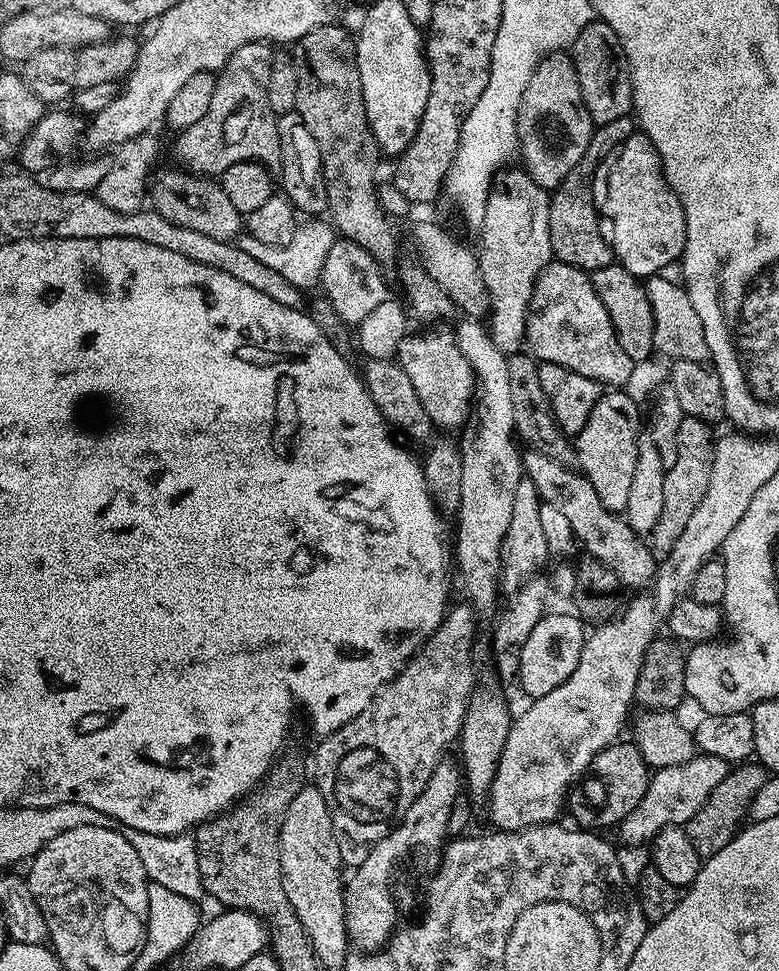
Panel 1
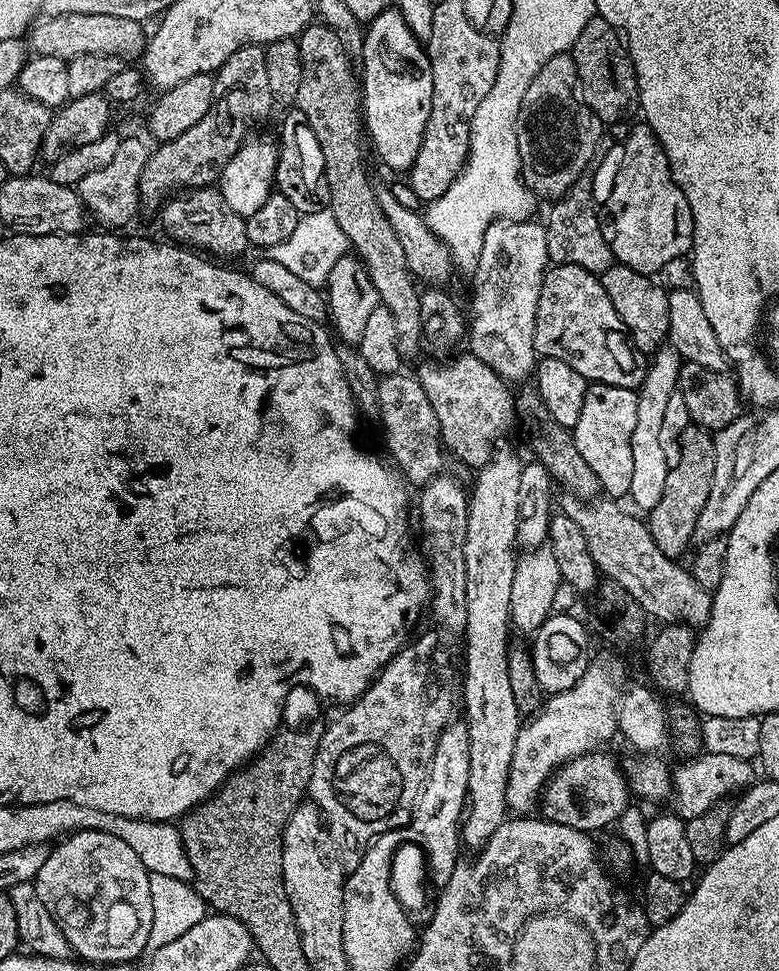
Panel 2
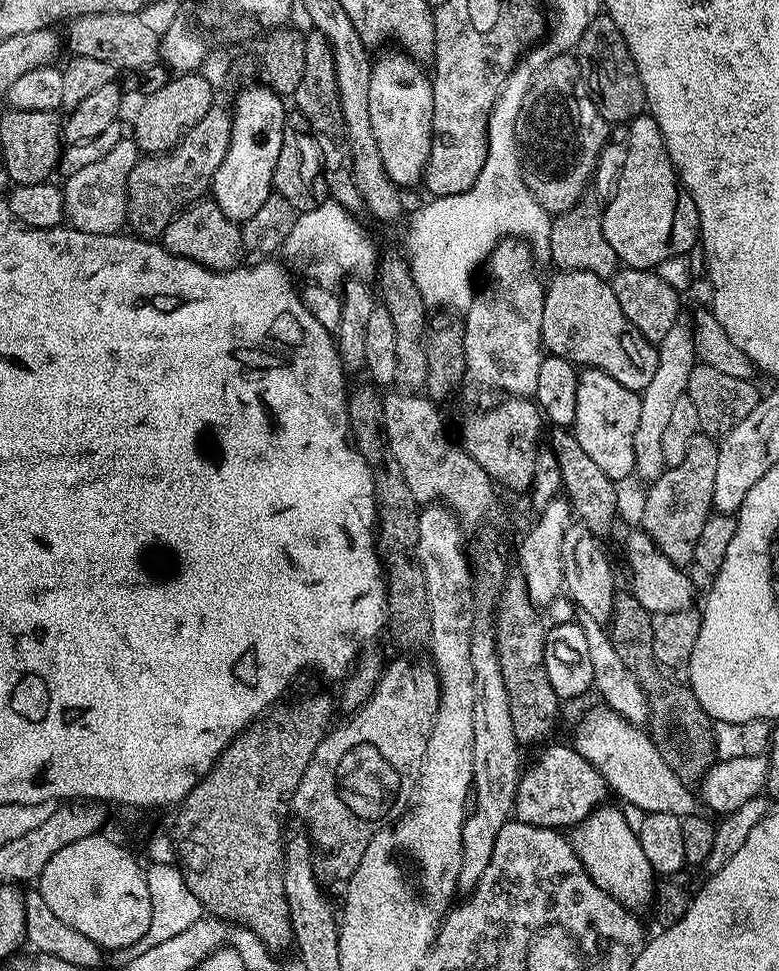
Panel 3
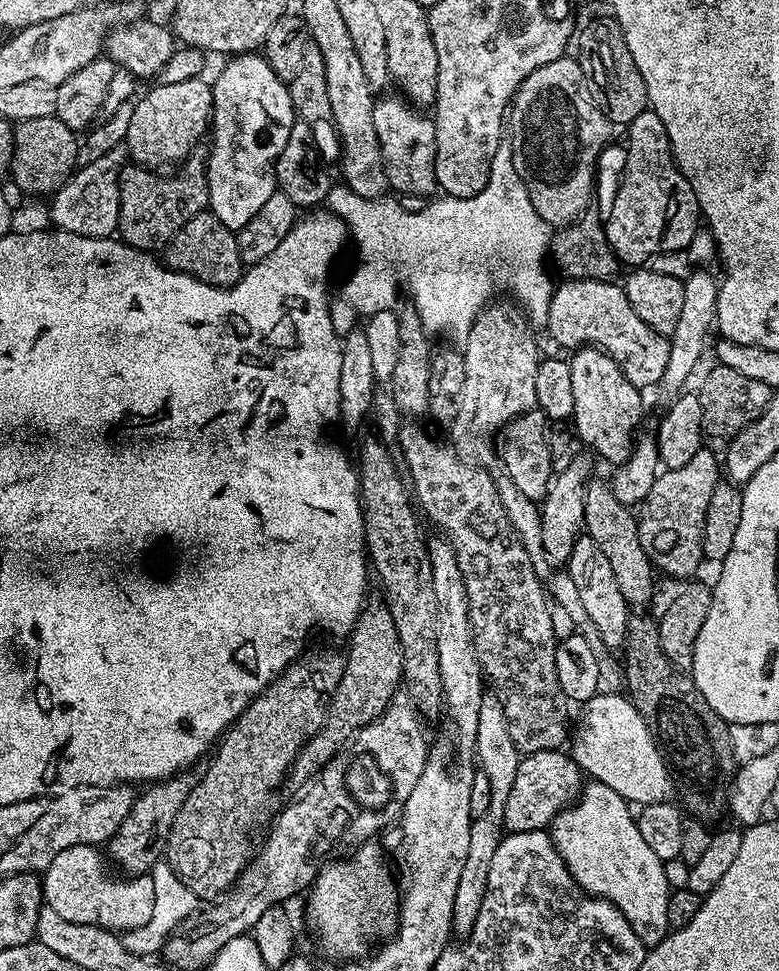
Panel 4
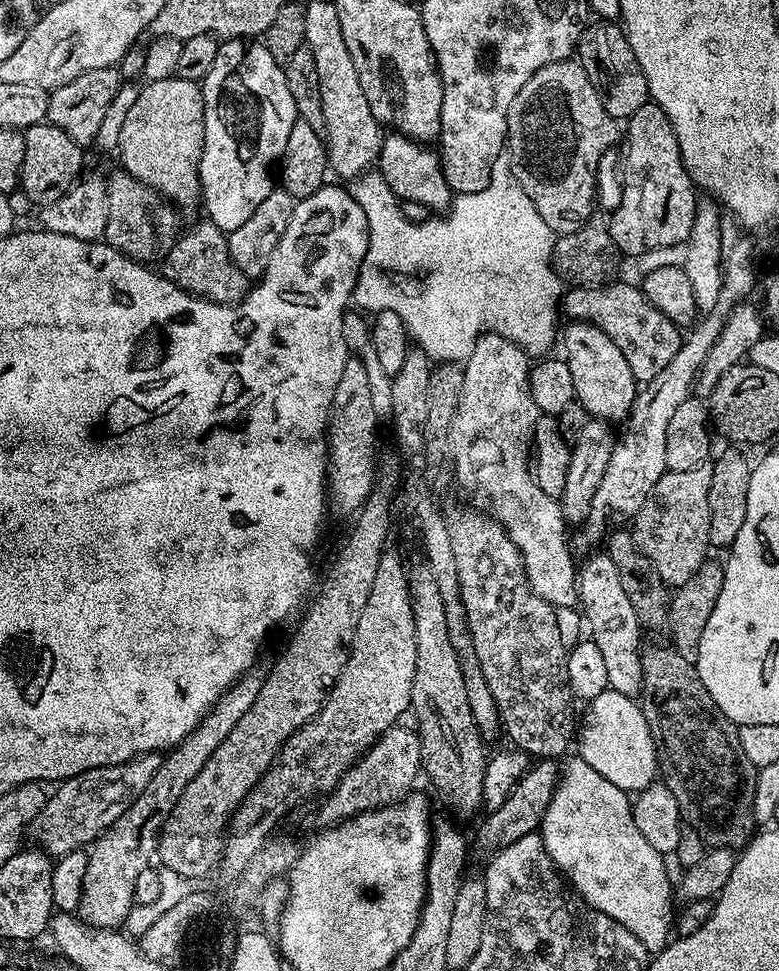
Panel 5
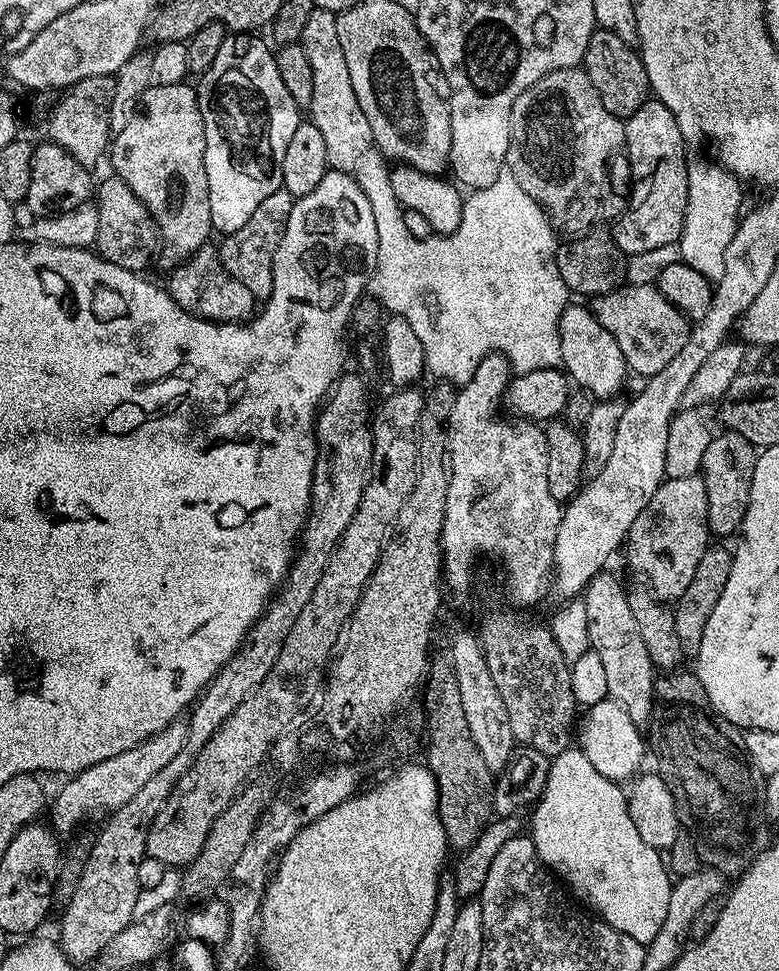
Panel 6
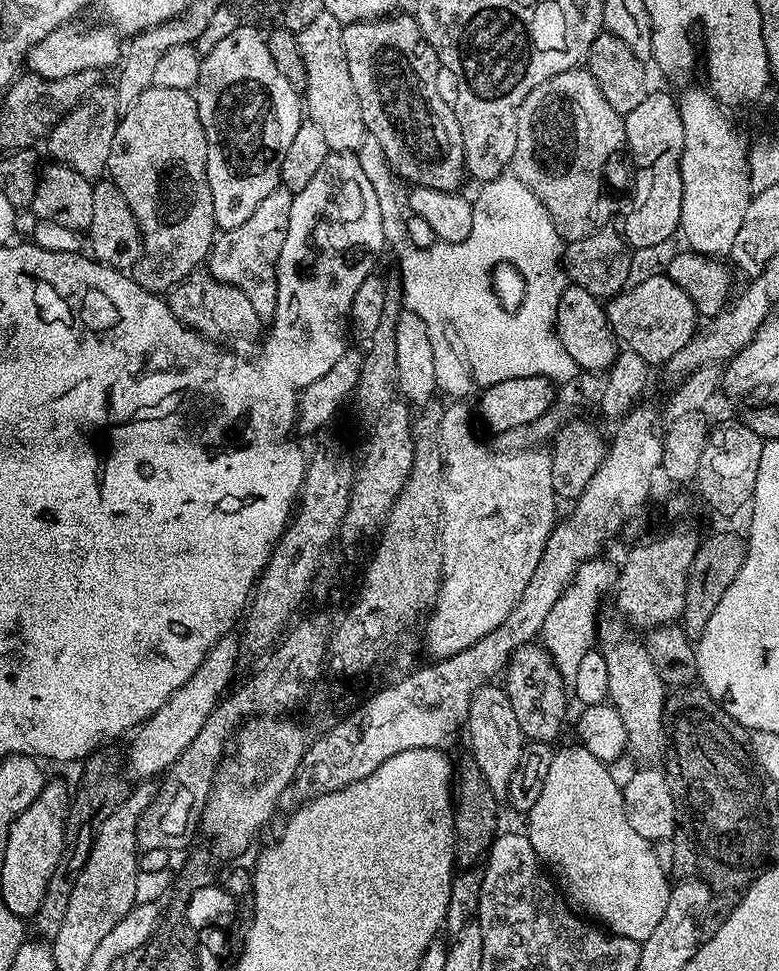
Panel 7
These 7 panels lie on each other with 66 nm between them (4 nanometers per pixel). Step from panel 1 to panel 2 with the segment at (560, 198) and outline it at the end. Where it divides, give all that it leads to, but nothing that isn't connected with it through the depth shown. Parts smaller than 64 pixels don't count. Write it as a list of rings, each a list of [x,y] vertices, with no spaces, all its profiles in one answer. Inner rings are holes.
[[[591,175],[579,176],[570,186],[565,196],[560,197],[551,205],[548,212],[548,220],[544,224],[546,230],[546,246],[548,247],[548,259],[553,265],[569,264],[570,266],[582,266],[582,270],[590,270],[594,273],[602,273],[612,263],[612,245],[606,235],[602,216],[596,213],[596,196],[592,193]]]

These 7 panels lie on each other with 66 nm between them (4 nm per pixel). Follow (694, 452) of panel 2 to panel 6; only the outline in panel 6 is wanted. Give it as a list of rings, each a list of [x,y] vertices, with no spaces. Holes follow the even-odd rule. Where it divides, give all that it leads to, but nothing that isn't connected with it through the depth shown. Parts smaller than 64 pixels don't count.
[[[703,475],[687,476],[686,478],[663,479],[646,508],[638,514],[630,526],[626,539],[628,548],[628,564],[644,576],[643,583],[647,585],[653,596],[661,602],[675,602],[682,594],[686,594],[686,586],[694,579],[698,571],[698,562],[702,562],[702,554],[710,546],[708,531],[708,503],[706,502],[706,486]]]

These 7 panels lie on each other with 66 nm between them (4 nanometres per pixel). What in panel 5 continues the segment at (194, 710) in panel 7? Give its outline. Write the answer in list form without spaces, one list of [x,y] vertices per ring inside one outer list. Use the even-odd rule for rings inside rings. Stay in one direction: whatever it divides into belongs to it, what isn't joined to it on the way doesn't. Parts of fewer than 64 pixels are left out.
[[[145,752],[133,760],[86,770],[68,780],[59,781],[55,785],[56,793],[45,799],[38,818],[34,818],[30,836],[40,840],[39,847],[53,858],[81,851],[97,840],[111,824],[118,822],[126,810],[130,810],[134,798],[138,798],[138,794],[146,790],[150,778],[154,778],[154,770],[158,770],[161,759],[160,752]]]

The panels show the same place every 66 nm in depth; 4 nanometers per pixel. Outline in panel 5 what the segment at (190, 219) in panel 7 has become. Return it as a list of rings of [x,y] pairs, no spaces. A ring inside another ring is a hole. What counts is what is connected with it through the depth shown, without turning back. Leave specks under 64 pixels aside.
[[[175,75],[161,80],[147,81],[140,88],[130,114],[122,126],[118,153],[119,167],[125,168],[138,182],[150,186],[177,209],[197,208],[202,204],[200,195],[200,159],[204,149],[204,90],[197,81]]]

